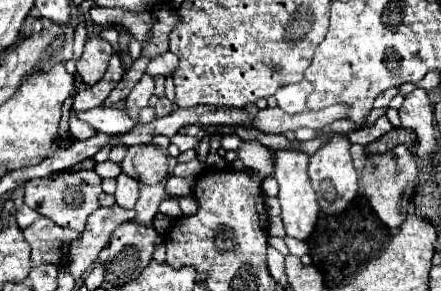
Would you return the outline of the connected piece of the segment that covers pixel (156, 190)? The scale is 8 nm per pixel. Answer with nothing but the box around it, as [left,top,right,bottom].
[136,183,170,225]

